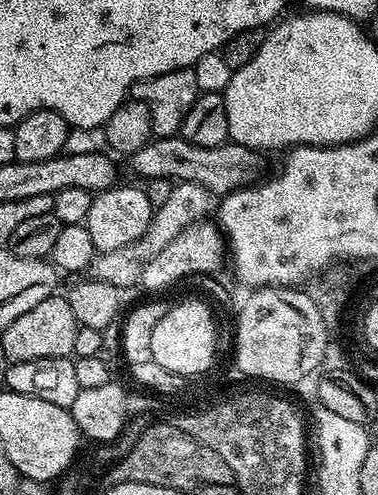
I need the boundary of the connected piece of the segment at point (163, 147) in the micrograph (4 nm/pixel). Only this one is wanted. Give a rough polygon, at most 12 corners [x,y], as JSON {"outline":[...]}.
{"outline":[[177,135],[131,154],[142,179],[189,181],[213,195],[261,176],[257,150],[198,147]]}

